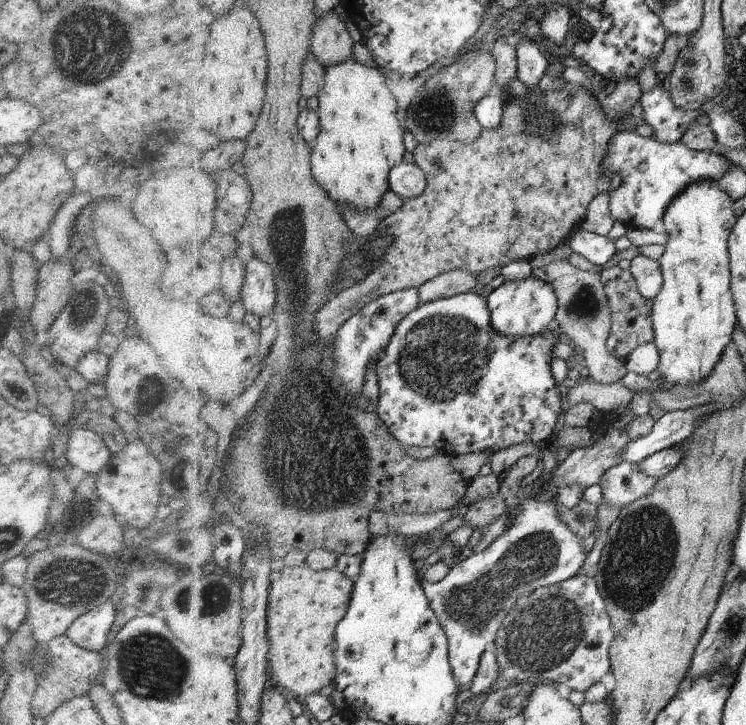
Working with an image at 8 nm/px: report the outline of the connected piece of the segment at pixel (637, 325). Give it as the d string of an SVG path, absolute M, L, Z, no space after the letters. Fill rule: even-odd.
M615 261L605 266L600 273L611 312L611 329L606 341L607 348L612 356L624 360L637 346L654 342L655 334L651 321L653 299L645 299L638 292L631 272L620 268Z

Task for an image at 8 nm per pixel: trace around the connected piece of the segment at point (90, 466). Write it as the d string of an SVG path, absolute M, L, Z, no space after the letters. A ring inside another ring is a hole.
M78 426L67 442L67 460L70 467L78 467L85 474L98 474L113 457L106 443L89 428Z

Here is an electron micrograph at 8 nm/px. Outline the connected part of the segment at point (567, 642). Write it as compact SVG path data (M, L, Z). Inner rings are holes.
M574 576L565 583L538 587L517 600L498 632L494 648L500 669L498 679L552 680L586 692L611 669L609 648L615 636L605 599L594 578Z

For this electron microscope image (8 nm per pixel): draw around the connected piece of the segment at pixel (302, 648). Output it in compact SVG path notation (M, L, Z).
M308 564L299 567L285 567L282 574L276 575L269 598L269 654L272 666L272 682L302 702L309 696L335 684L337 665L337 628L349 614L357 581L337 568L315 571Z

